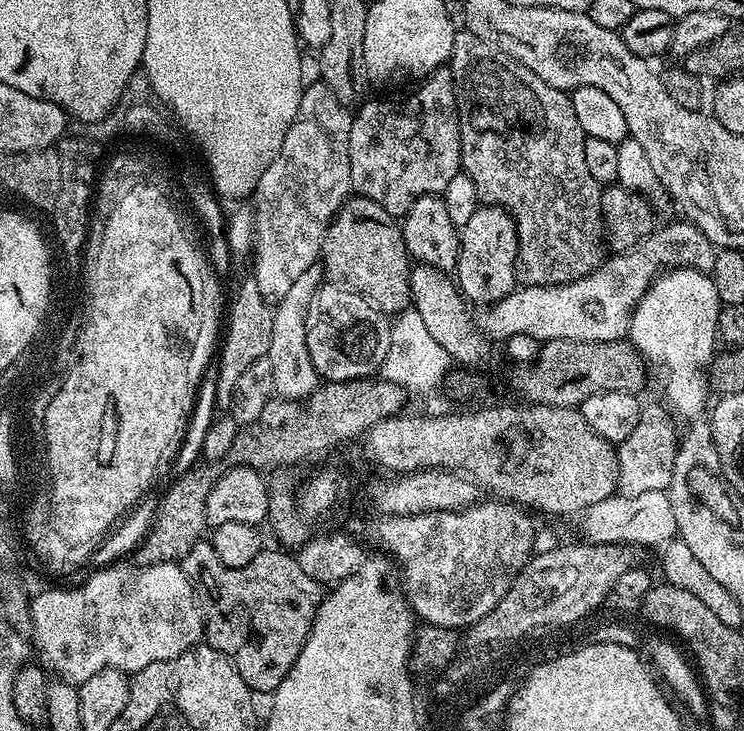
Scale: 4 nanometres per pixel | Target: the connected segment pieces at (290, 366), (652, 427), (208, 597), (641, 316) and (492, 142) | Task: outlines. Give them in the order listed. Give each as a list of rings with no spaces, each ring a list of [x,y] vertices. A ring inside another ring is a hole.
[[[314,263],[297,277],[286,294],[277,299],[275,303],[272,314],[272,340],[267,358],[272,365],[273,391],[279,399],[301,401],[320,385],[319,376],[314,370],[314,364],[310,360],[310,352],[306,347],[305,324],[314,294],[323,282],[323,266],[321,263]]]
[[[661,404],[643,405],[630,438],[617,445],[619,458],[619,482],[617,491],[625,497],[634,497],[647,492],[667,491],[678,439],[678,430],[669,411]],[[664,411],[664,412],[663,412]]]
[[[201,542],[182,560],[185,572],[194,576],[196,572],[195,579],[206,609],[207,647],[218,650],[230,660],[246,686],[256,694],[275,692],[286,674],[290,674],[326,595],[325,585],[310,578],[291,551],[279,551],[265,550],[250,566],[228,568],[222,558],[214,554],[211,542]]]
[[[695,268],[663,271],[644,293],[633,312],[628,339],[639,352],[656,352],[660,364],[668,364],[668,380],[684,388],[684,376],[700,364],[703,371],[711,365],[704,356],[714,357],[718,343],[718,322],[722,305],[709,273]]]
[[[467,30],[457,31],[454,40],[454,50],[452,51],[451,58],[448,63],[449,68],[452,69],[452,76],[455,78],[455,82],[457,85],[457,108],[460,114],[460,161],[461,161],[461,169],[467,173],[470,177],[471,181],[474,182],[475,189],[478,190],[478,196],[483,205],[491,206],[491,207],[501,207],[506,209],[509,213],[511,213],[513,220],[516,223],[516,233],[519,234],[519,257],[522,257],[521,263],[521,271],[522,278],[524,274],[523,281],[528,283],[529,285],[547,285],[547,284],[569,284],[569,282],[576,281],[580,279],[580,277],[584,277],[588,275],[588,273],[593,272],[595,269],[600,267],[600,265],[604,262],[606,258],[606,252],[604,252],[604,244],[606,248],[606,242],[603,238],[605,233],[605,220],[602,214],[601,208],[601,196],[603,193],[603,185],[601,185],[596,178],[594,178],[594,174],[591,174],[589,168],[587,167],[587,161],[585,157],[586,148],[582,148],[582,126],[578,121],[578,117],[574,113],[574,106],[572,104],[571,95],[564,91],[561,88],[556,88],[554,86],[550,86],[549,83],[546,83],[544,79],[539,78],[538,74],[534,74],[529,67],[522,66],[518,61],[509,58],[508,54],[502,51],[499,51],[496,47],[490,46],[489,43],[482,41],[478,38],[477,35],[473,34]]]

